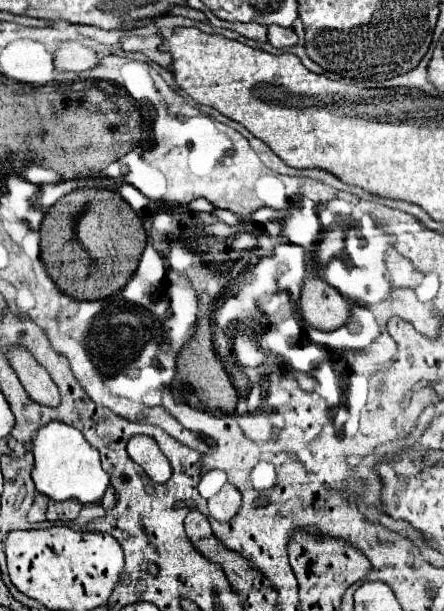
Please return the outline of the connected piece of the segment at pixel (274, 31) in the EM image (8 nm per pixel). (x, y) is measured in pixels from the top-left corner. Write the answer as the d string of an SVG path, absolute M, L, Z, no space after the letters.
M270 25L268 27L268 43L272 47L290 47L290 45L296 45L298 37L294 33L292 27L280 27L280 25Z

